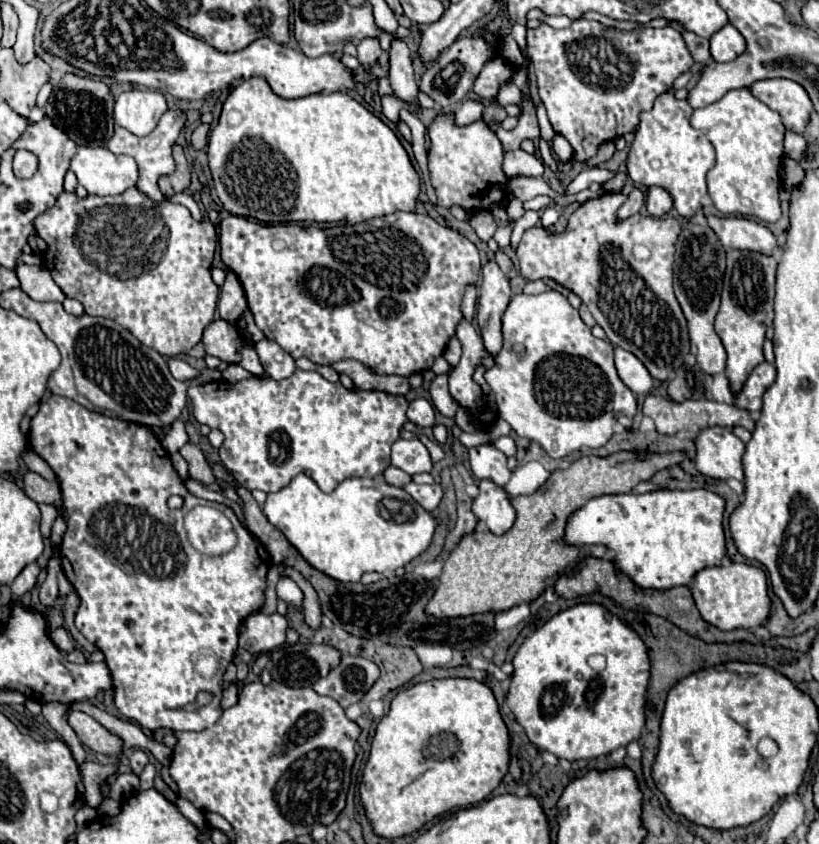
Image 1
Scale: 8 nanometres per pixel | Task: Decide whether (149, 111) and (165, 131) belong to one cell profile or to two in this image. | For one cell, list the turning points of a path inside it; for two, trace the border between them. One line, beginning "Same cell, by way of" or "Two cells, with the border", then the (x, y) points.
Two cells, with the border (115, 125), (128, 129), (137, 137), (146, 137), (157, 127), (161, 117), (168, 111), (170, 106)

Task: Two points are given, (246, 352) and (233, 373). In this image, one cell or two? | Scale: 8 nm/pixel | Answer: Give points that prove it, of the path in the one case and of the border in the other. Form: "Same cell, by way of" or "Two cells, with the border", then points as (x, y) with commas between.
Two cells, with the border (239, 364), (241, 365), (241, 367), (243, 367), (243, 369), (246, 369), (247, 371), (253, 373), (254, 376)

